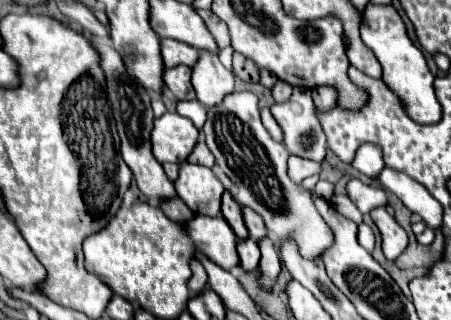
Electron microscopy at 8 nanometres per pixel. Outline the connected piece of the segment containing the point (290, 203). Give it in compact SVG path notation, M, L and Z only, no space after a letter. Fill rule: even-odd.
M231 92L229 96L225 96L225 100L221 100L221 104L207 108L203 134L209 150L215 156L217 166L235 184L237 202L243 206L251 206L263 218L267 230L277 236L277 240L293 236L297 246L307 246L307 242L299 242L297 234L291 230L293 226L303 224L303 234L311 236L311 246L333 244L333 234L315 210L311 192L303 190L287 176L289 150L283 144L273 142L263 128L257 108L257 96L253 92Z

